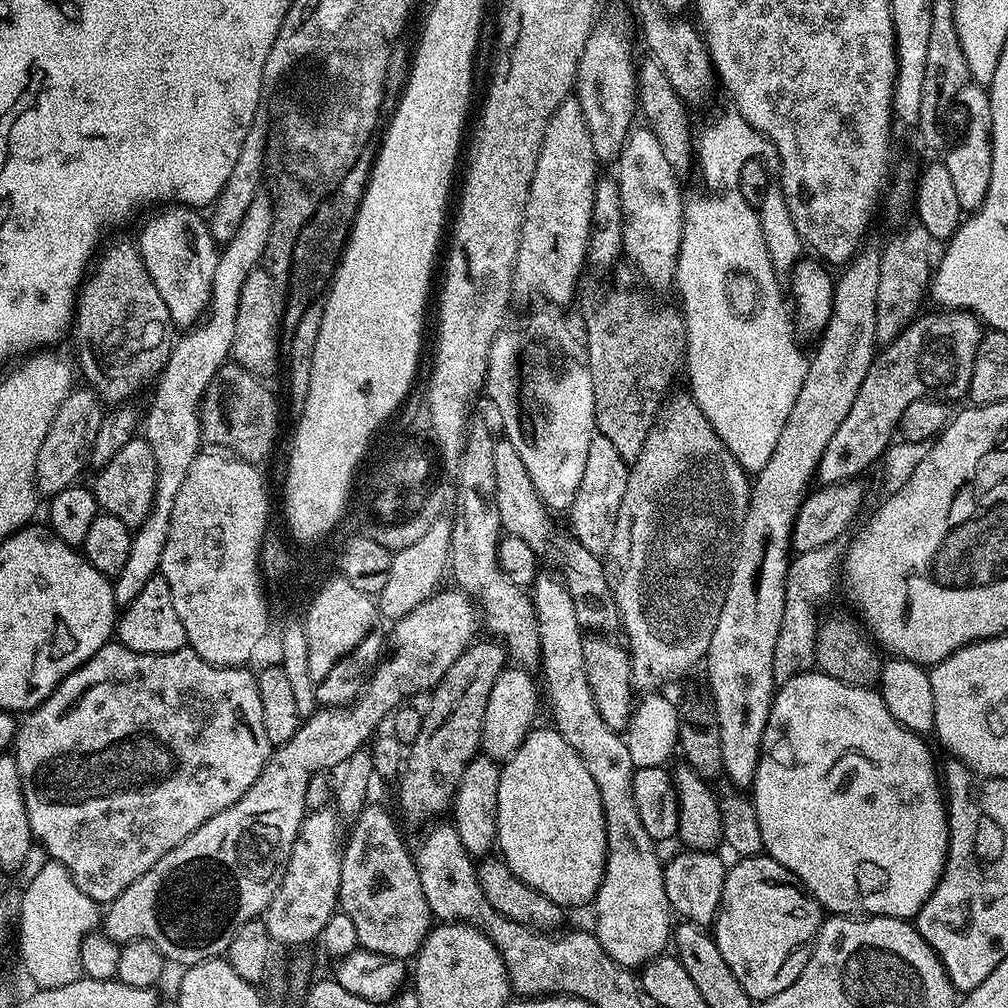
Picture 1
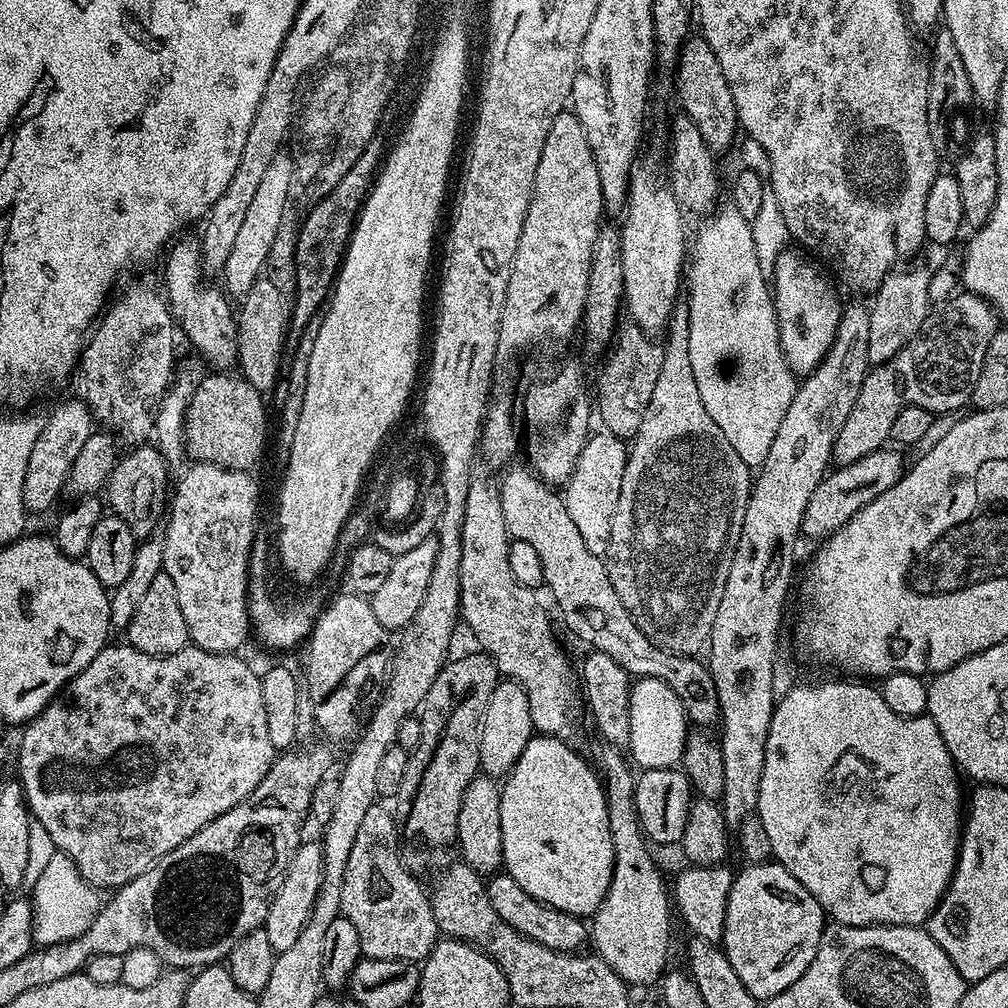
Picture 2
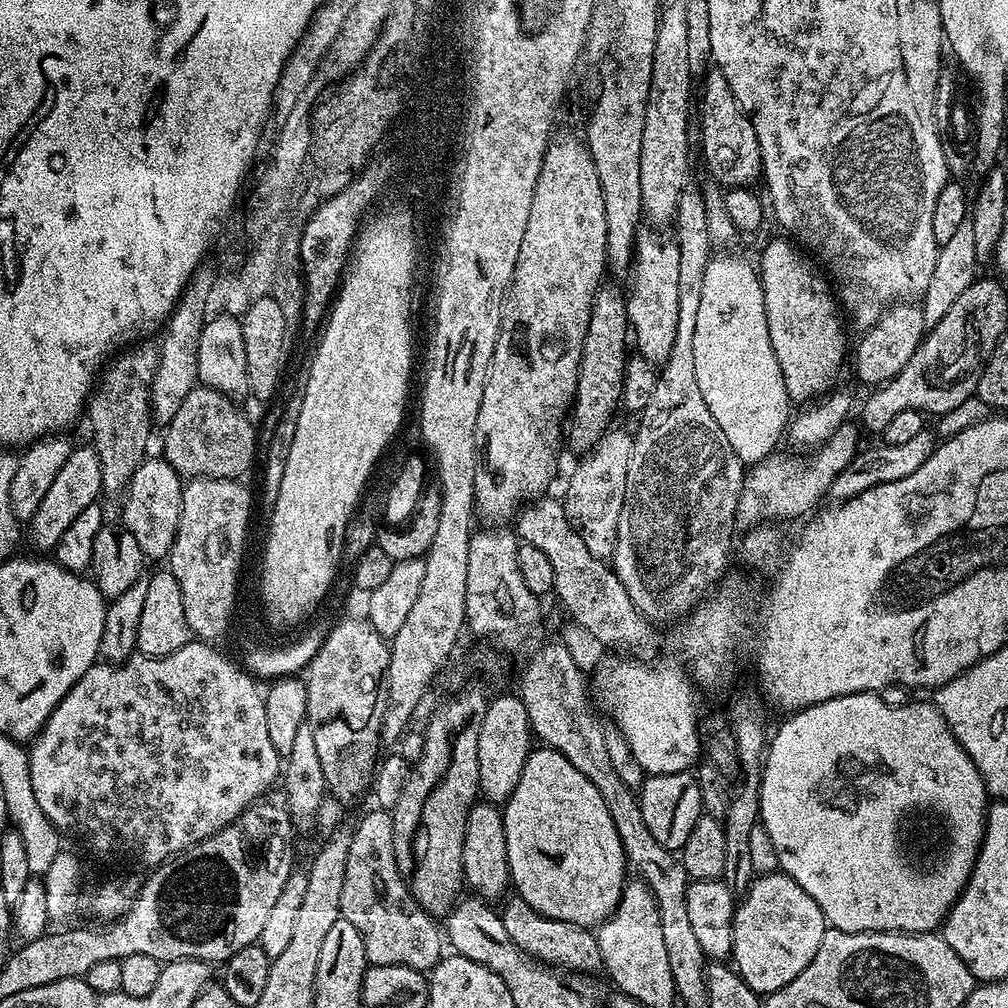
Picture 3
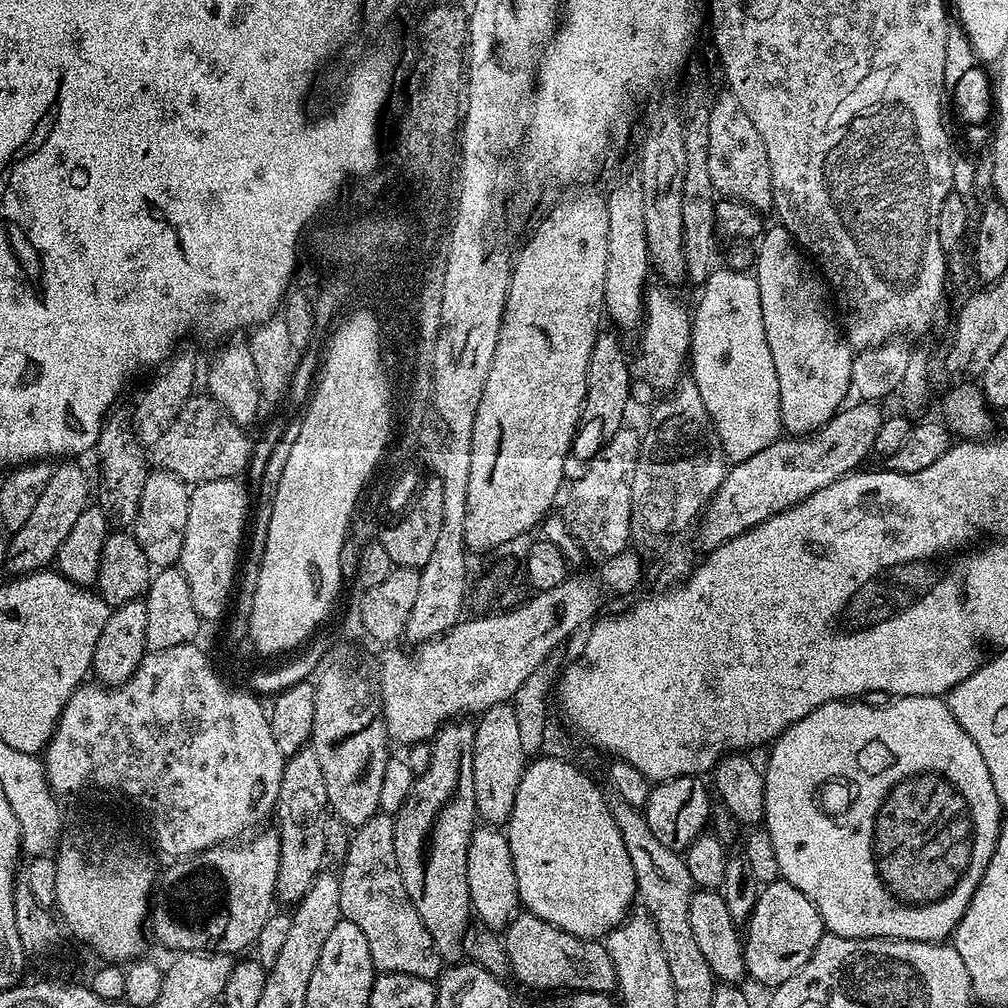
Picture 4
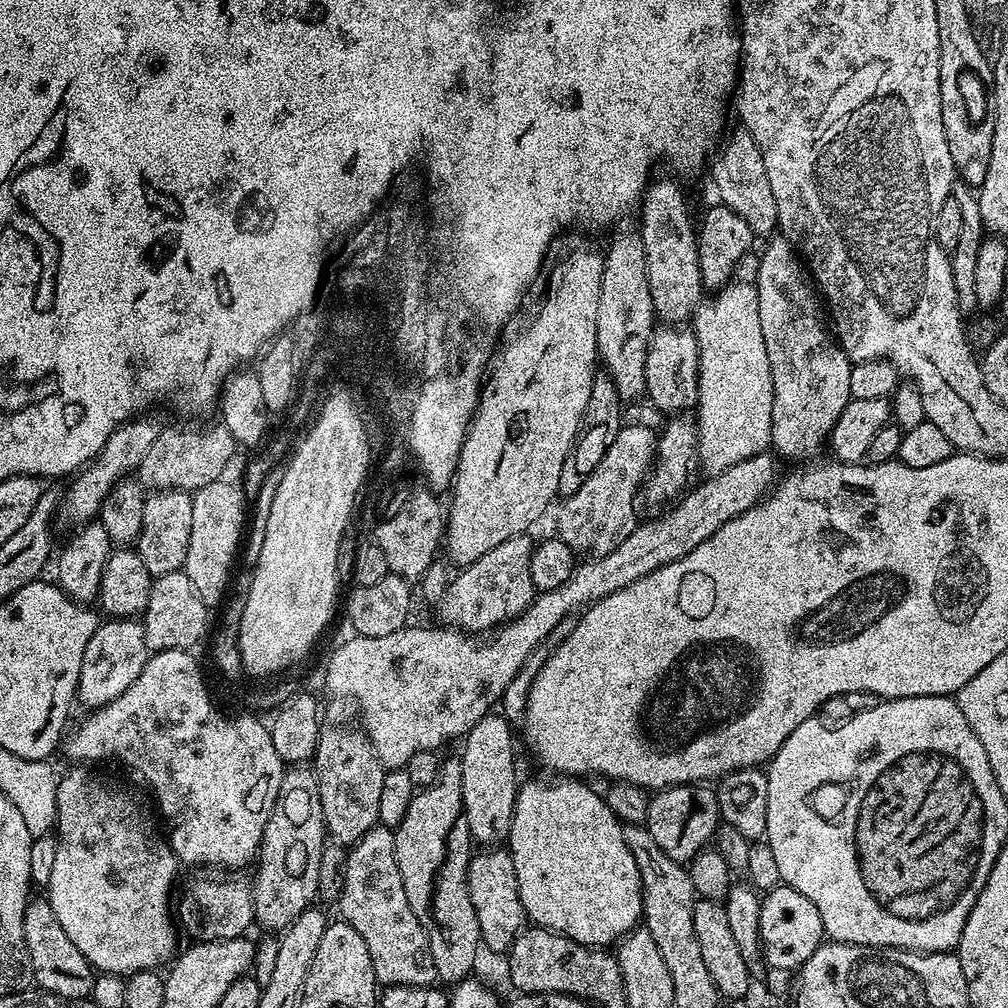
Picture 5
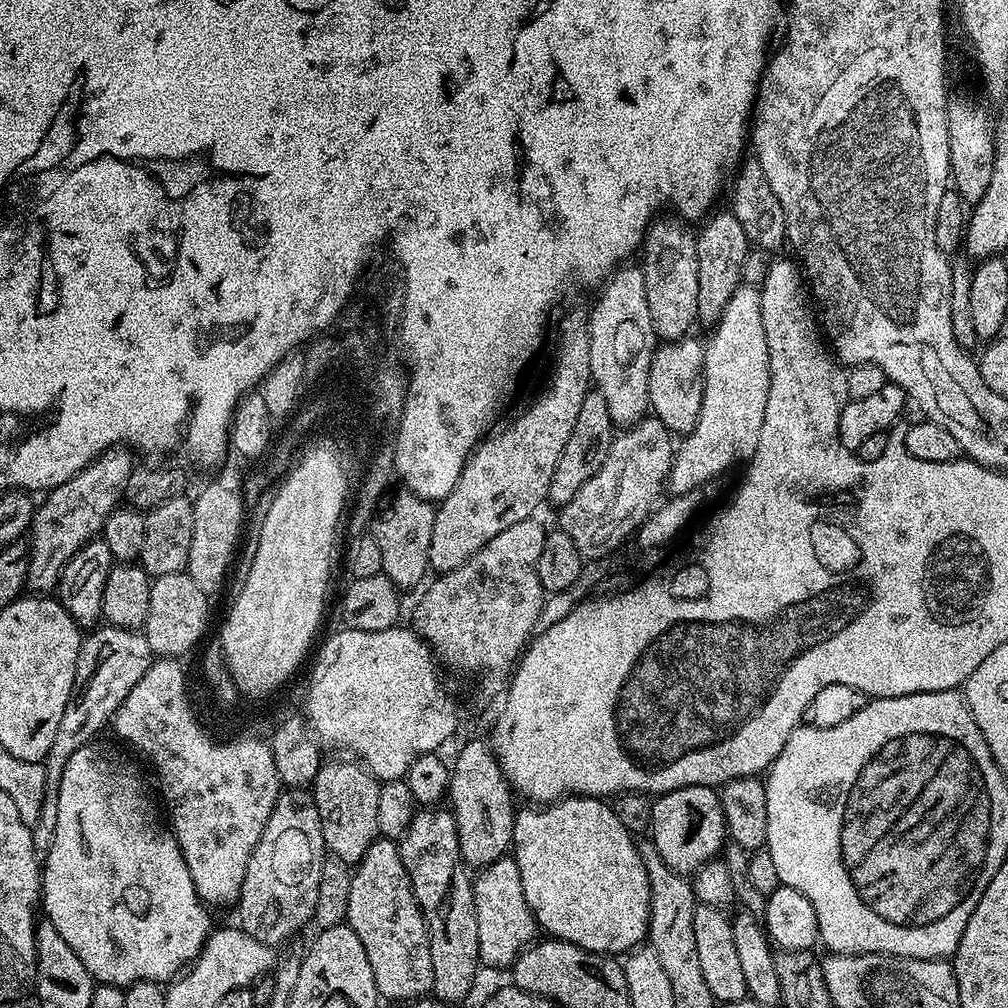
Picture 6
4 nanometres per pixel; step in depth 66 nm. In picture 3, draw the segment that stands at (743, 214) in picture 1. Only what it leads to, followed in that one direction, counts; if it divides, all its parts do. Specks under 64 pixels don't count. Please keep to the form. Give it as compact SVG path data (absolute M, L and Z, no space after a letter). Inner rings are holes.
M713 255L702 278L702 303L698 309L698 323L694 326L694 370L698 386L714 422L722 426L726 442L734 446L734 454L745 466L756 464L777 447L782 438L782 426L790 420L790 401L786 382L782 382L782 370L778 370L778 358L774 358L774 346L770 346L770 330L766 326L766 302L760 285L760 273L740 256Z

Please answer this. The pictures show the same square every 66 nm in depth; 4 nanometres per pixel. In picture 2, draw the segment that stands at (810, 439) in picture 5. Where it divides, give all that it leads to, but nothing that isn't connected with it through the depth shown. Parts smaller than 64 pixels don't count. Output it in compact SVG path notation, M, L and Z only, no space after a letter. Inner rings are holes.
M788 246L778 254L770 277L770 291L776 307L780 345L790 370L797 377L811 376L834 346L842 313L836 288L837 281L807 251Z

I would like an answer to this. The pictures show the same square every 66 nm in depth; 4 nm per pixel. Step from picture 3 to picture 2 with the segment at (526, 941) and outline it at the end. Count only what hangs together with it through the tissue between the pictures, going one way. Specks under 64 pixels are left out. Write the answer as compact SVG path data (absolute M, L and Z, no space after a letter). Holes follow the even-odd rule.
M493 875L487 881L486 887L494 910L498 910L498 914L502 914L502 922L514 926L514 930L521 932L526 938L530 938L542 946L550 946L550 950L559 952L580 952L583 944L589 943L590 928L581 917L559 912L554 910L554 906L546 906L542 902L530 898L530 894L526 894L526 890L522 890L522 886L518 886L518 882L514 882L512 876Z

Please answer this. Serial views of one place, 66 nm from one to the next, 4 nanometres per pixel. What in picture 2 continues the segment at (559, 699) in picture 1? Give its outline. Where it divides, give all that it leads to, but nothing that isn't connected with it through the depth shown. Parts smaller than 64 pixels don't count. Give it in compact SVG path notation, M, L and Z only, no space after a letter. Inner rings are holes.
M611 746L601 747L598 772L604 785L604 797L610 818L610 834L614 838L614 874L610 890L596 915L590 920L591 947L606 961L610 970L629 986L652 984L663 977L668 964L668 931L674 912L670 907L670 888L660 877L652 861L653 849L643 832L636 813L634 790L636 776L624 761L625 753Z

